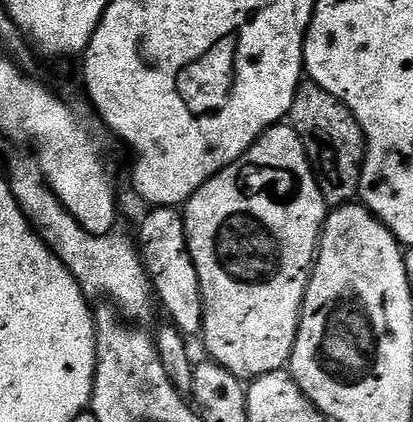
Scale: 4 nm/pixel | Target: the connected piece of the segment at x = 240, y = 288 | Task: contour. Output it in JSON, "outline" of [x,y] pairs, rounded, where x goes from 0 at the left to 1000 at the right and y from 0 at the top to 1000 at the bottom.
{"outline":[[[676,291],[646,306],[610,351],[571,386],[562,386],[542,405],[533,405],[504,434],[494,434],[446,488],[446,521],[450,528],[450,571],[460,581],[460,609],[479,645],[479,668],[489,682],[489,784],[484,806],[499,815],[506,853],[542,870],[564,893],[588,908],[615,903],[625,893],[649,889],[659,879],[692,874],[700,846],[719,803],[724,742],[741,682],[748,675],[753,640],[760,635],[763,611],[772,585],[772,562],[794,507],[794,479],[770,429],[760,422],[760,400],[722,327],[722,313],[697,291]]]}

